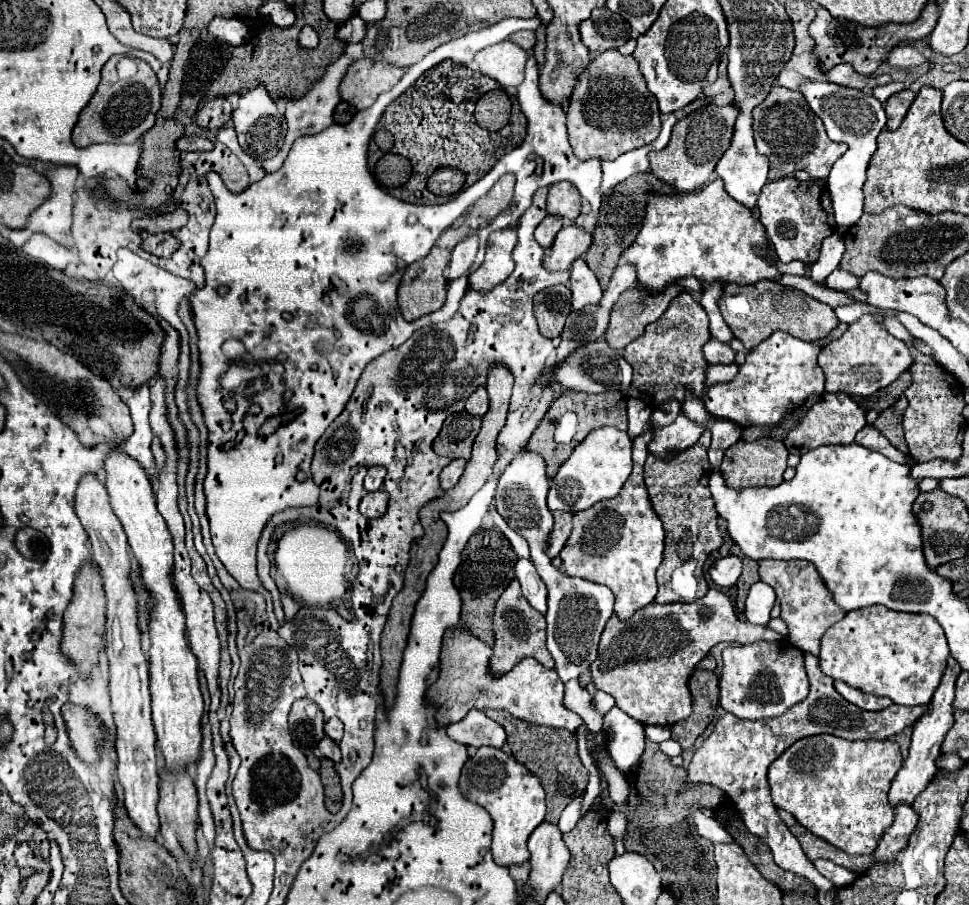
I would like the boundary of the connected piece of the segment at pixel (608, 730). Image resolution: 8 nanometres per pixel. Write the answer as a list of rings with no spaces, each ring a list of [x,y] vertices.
[[[613,706],[603,716],[603,732],[609,736],[609,752],[617,768],[627,774],[639,762],[645,748],[643,724]]]

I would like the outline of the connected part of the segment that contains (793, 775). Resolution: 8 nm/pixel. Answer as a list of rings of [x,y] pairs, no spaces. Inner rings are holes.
[[[817,734],[797,740],[769,766],[769,786],[777,808],[787,810],[815,836],[845,850],[849,856],[869,856],[879,846],[883,832],[893,824],[893,808],[887,802],[889,784],[901,768],[899,744],[891,740],[849,742],[831,734]]]

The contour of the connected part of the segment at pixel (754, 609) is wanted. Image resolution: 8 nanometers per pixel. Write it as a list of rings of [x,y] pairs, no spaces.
[[[755,582],[749,590],[747,596],[747,606],[745,606],[745,616],[751,624],[767,624],[771,608],[775,604],[775,592],[769,584],[765,582]]]

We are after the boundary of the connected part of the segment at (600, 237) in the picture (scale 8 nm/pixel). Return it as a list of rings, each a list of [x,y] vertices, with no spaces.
[[[651,170],[635,174],[631,178],[627,178],[625,182],[617,184],[605,198],[603,204],[599,208],[599,218],[597,218],[597,226],[593,232],[593,244],[589,246],[589,250],[585,252],[585,262],[589,264],[589,268],[595,272],[595,276],[599,278],[603,290],[609,284],[609,278],[613,274],[613,270],[619,264],[621,252],[623,248],[627,248],[633,242],[633,236],[637,236],[641,224],[643,224],[643,216],[645,216],[645,194],[647,192],[659,192],[659,194],[675,194],[675,188],[669,186],[667,182],[659,180]]]

